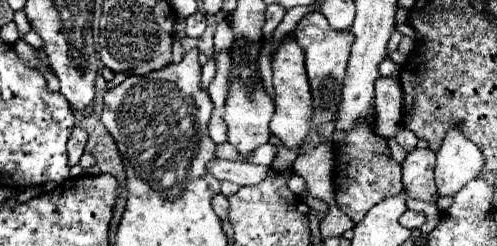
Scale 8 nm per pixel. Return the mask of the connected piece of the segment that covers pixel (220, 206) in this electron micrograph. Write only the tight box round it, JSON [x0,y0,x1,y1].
[211,194,229,218]

